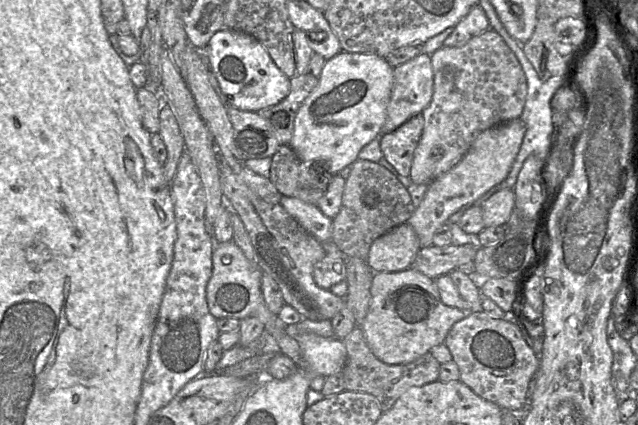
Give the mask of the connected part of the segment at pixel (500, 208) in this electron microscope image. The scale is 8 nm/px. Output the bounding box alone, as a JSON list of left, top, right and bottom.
[480,188,515,228]

